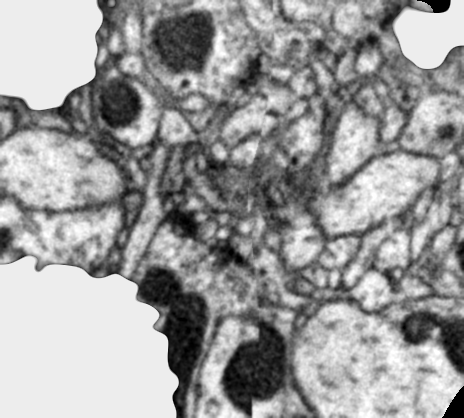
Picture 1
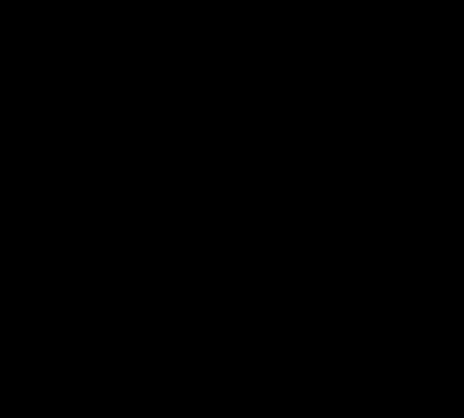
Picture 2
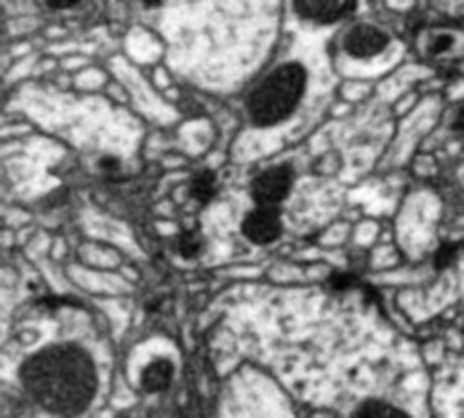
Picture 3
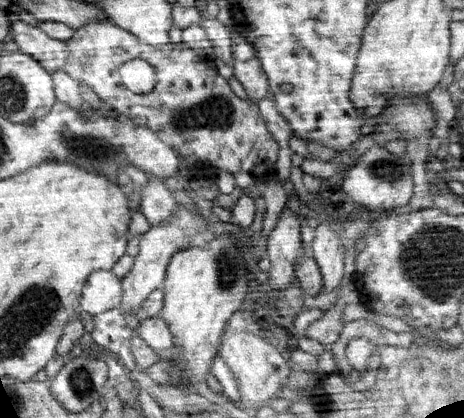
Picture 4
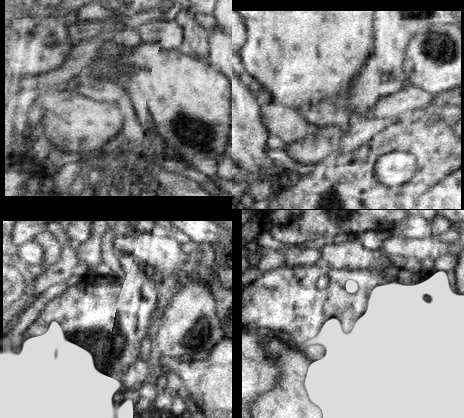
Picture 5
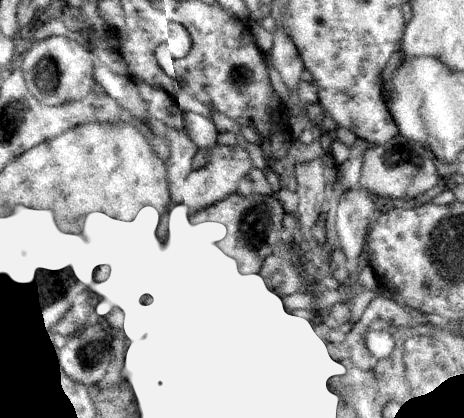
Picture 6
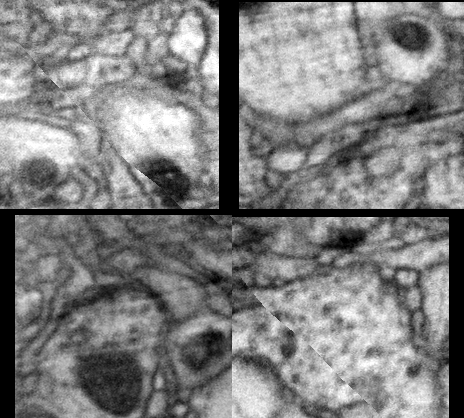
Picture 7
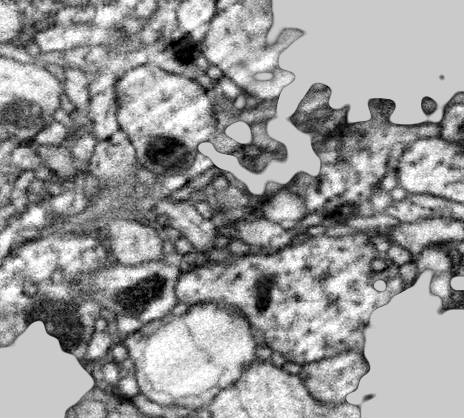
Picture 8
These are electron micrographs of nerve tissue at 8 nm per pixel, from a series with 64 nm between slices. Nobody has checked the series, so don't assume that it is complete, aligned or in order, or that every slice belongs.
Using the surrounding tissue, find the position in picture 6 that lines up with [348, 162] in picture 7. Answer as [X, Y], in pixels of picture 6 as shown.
[184, 72]

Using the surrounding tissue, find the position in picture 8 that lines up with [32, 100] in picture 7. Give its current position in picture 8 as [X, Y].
[23, 42]

